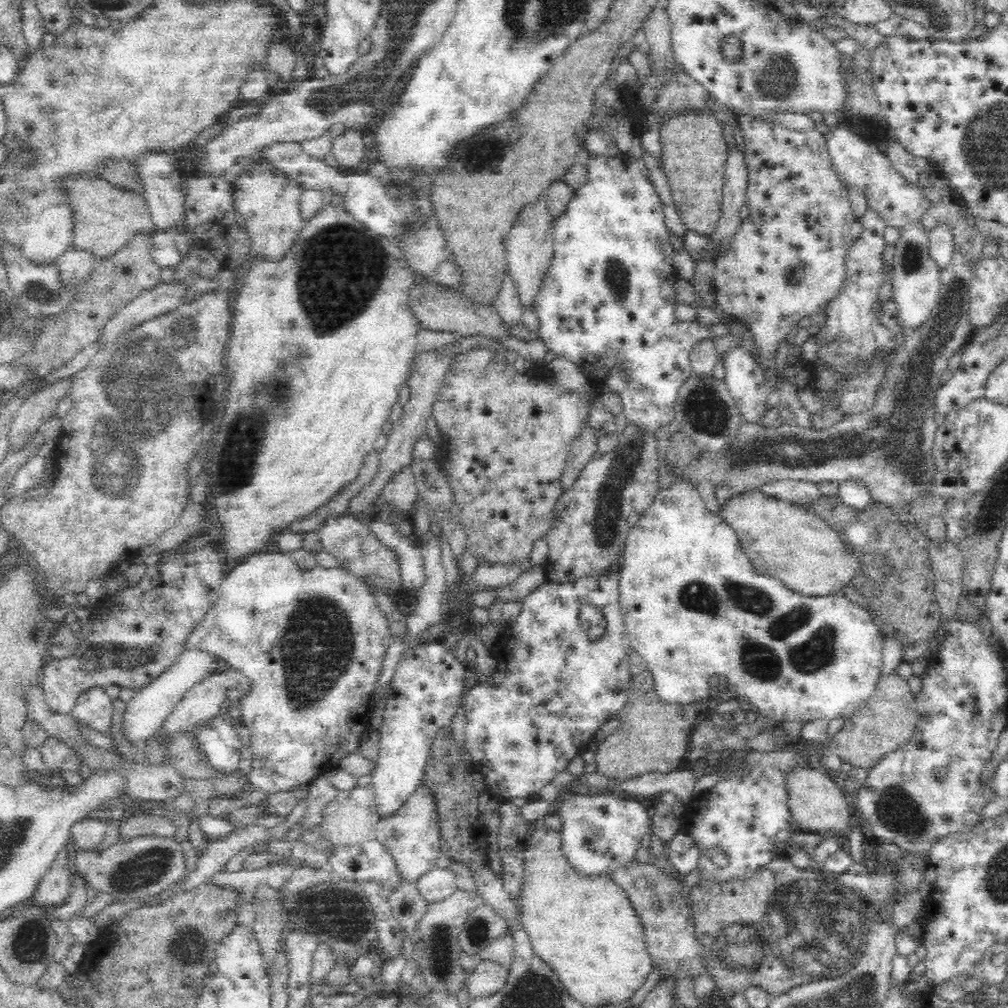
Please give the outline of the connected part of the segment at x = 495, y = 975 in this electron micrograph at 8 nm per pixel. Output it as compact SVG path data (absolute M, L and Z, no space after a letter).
M482 961L481 964L468 975L466 980L466 994L471 1003L491 999L508 980L505 970L492 962Z

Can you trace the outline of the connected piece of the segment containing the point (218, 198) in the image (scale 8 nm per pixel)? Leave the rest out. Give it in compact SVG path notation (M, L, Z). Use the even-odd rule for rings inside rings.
M223 176L202 177L189 184L185 196L187 223L191 229L207 221L219 221L233 206L233 184Z

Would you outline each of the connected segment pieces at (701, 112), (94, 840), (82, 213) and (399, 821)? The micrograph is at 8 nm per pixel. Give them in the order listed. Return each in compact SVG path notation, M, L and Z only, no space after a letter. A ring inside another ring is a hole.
M686 104L679 108L662 110L660 118L659 141L664 170L668 170L668 182L673 198L673 207L681 221L696 232L711 234L716 228L723 201L725 185L725 164L729 159L729 148L723 137L723 125L713 113L704 107Z
M99 815L83 817L72 823L68 832L69 840L74 841L71 845L72 850L97 850L106 836L106 827L106 821Z
M78 177L69 182L76 209L74 247L105 258L120 252L129 240L146 228L153 229L150 205L144 195L130 192L105 178Z
M422 785L401 806L394 808L388 814L379 815L378 820L372 824L374 841L384 847L384 851L392 857L392 867L396 869L398 882L416 882L426 872L436 868L436 860L441 852L441 834L436 824L434 805L430 795L425 792Z

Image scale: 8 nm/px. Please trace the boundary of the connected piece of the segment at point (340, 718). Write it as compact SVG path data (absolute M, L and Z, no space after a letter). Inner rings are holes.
M265 548L246 554L242 562L234 564L228 572L224 573L219 589L218 602L195 628L193 635L189 638L187 648L199 646L219 654L222 659L233 668L237 668L250 681L250 688L238 700L239 704L236 709L239 712L241 723L248 728L250 733L249 748L252 753L252 764L248 775L249 785L251 788L261 789L266 794L294 790L294 788L300 788L302 784L308 785L316 774L336 767L338 760L344 758L350 750L355 750L359 744L361 732L370 726L370 696L372 693L370 690L372 690L372 682L374 682L383 661L385 648L391 639L386 614L376 605L374 595L366 584L346 568L342 566L323 568L320 565L315 565L310 569L301 568L282 550L272 551Z

